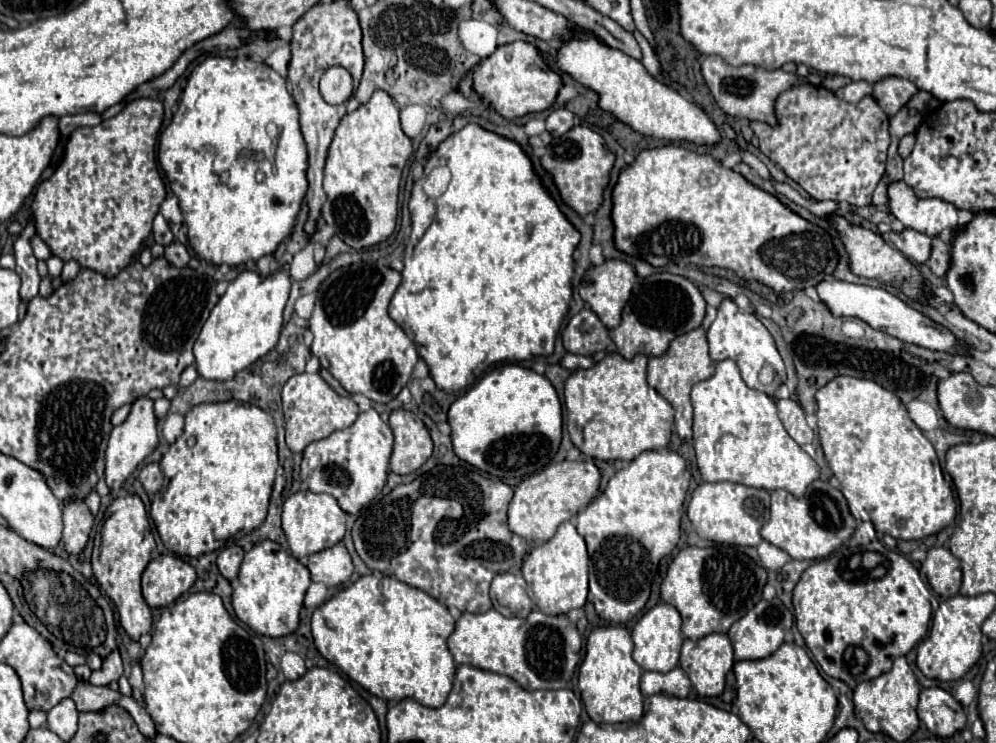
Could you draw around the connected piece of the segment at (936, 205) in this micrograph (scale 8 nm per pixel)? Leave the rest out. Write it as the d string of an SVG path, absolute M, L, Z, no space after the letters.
M902 180L888 184L888 212L894 214L904 228L912 228L928 236L936 236L946 228L958 226L958 210L950 202L938 198L922 200Z

